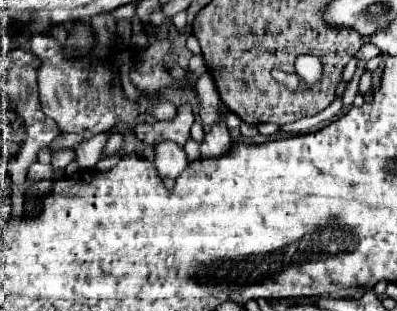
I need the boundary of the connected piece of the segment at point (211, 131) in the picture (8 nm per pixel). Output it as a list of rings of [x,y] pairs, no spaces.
[[[225,119],[213,127],[207,129],[205,133],[205,141],[201,143],[201,155],[203,157],[219,157],[225,155],[231,147],[231,135],[227,129]]]

